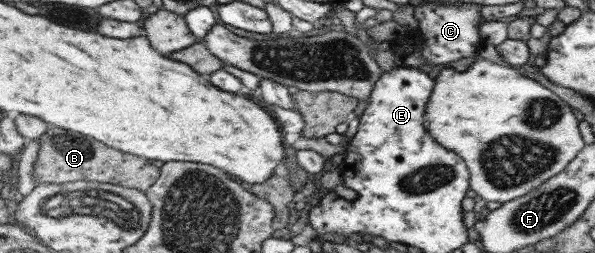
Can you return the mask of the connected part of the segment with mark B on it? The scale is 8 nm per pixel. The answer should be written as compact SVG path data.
M51 126L39 139L39 154L33 166L33 181L37 185L63 185L73 182L95 182L115 186L147 190L157 181L160 168L145 158L121 153L93 138L77 136L69 130Z

